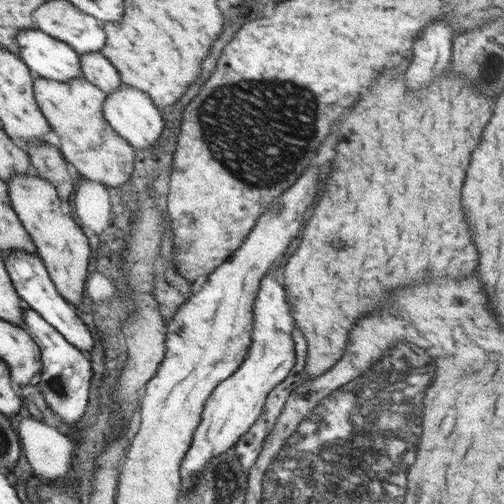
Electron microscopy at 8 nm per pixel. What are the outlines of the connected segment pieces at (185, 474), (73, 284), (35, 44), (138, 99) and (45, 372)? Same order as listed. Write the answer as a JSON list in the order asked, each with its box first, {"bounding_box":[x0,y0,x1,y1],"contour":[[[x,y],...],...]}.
[{"bounding_box":[180,267,295,493],"contour":[[[272,267],[260,282],[260,288],[253,306],[253,331],[251,343],[242,364],[220,384],[202,411],[202,420],[194,431],[192,444],[180,463],[181,490],[185,493],[212,461],[224,452],[234,448],[238,439],[249,431],[252,424],[260,418],[268,393],[270,393],[290,373],[295,365],[295,342],[293,329],[295,320],[292,316],[293,306],[287,299],[287,288],[276,280],[276,268]]]},{"bounding_box":[7,166,92,307],"contour":[[[32,166],[28,171],[30,173],[13,174],[7,182],[12,208],[36,245],[36,254],[43,260],[56,290],[77,307],[85,292],[92,248],[50,181],[41,177]]]},{"bounding_box":[17,29,82,81],"contour":[[[40,29],[17,32],[20,58],[32,74],[50,80],[69,81],[82,75],[80,55],[64,42]]]},{"bounding_box":[102,85,165,149],"contour":[[[120,85],[113,93],[107,94],[102,107],[104,118],[108,124],[123,136],[135,149],[150,148],[160,138],[165,121],[162,113],[153,103],[147,92],[137,88]]]},{"bounding_box":[23,307,91,424],"contour":[[[30,307],[23,310],[23,328],[41,350],[42,375],[37,387],[43,394],[48,408],[56,413],[62,424],[72,424],[72,422],[77,423],[82,420],[88,406],[91,387],[90,354],[70,344],[63,334],[60,334],[55,327],[48,324],[38,312]]]}]

